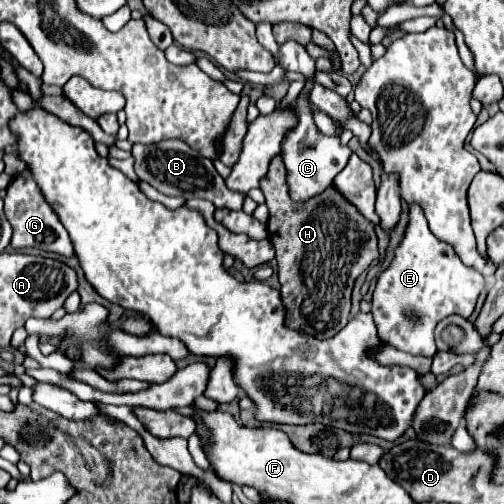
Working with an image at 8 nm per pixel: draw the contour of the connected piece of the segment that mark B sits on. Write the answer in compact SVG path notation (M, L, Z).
M165 140L157 144L133 144L131 154L135 158L135 174L139 180L149 182L155 190L167 196L183 196L183 198L205 198L213 202L217 208L241 210L243 194L233 192L225 186L223 178L215 170L213 162L203 158L197 150L189 148L181 140Z

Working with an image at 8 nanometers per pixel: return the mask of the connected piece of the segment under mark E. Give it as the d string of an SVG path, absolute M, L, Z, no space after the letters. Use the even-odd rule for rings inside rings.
M411 204L405 236L395 250L393 262L377 278L377 288L373 292L373 318L377 332L385 344L401 352L435 356L435 326L451 314L469 318L483 286L485 278L481 272L465 266L451 244L437 240L427 226L423 208Z

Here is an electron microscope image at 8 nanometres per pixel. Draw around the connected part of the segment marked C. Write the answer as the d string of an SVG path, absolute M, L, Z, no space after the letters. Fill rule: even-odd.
M307 80L301 96L295 102L295 114L299 118L299 124L295 126L295 130L289 132L289 136L285 136L285 144L281 148L281 156L287 168L287 184L293 200L309 200L311 196L321 194L333 182L333 176L337 176L337 172L345 168L345 162L349 162L349 156L353 154L349 146L343 146L339 142L337 136L325 136L313 124L313 118L311 118L313 112L309 110L309 100L307 100L311 86L313 86L313 80Z

